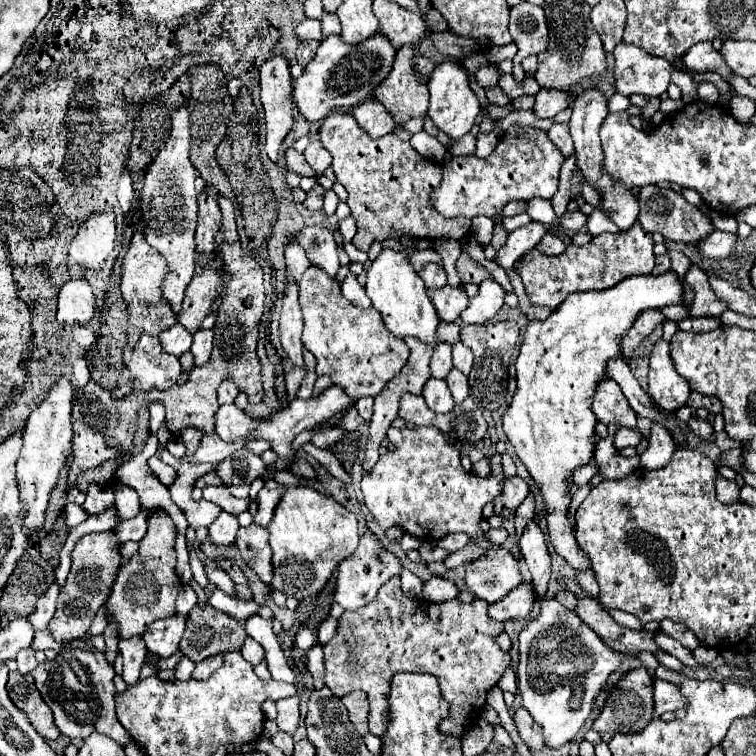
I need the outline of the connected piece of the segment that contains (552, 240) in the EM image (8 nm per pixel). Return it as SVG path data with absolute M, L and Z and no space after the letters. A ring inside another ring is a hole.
M546 233L546 235L540 239L540 243L536 245L536 249L538 249L540 253L544 253L544 255L560 255L560 253L564 253L566 243L564 243L560 237L556 237L554 233Z

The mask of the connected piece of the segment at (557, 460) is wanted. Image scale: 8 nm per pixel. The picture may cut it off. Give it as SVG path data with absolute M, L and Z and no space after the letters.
M668 271L664 275L644 275L644 277L628 277L620 281L618 285L604 289L604 291L584 291L584 293L572 293L556 307L548 319L544 321L530 321L524 333L524 341L520 347L520 355L516 359L516 383L518 389L514 393L514 399L504 413L504 433L508 441L512 443L516 455L526 465L530 477L536 481L536 487L542 493L544 505L546 505L546 521L551 544L558 555L562 555L570 567L576 571L590 569L590 559L578 547L574 537L574 525L568 519L568 509L572 503L570 493L570 477L576 469L588 465L594 459L594 425L596 415L592 411L592 395L596 389L596 383L600 379L606 379L606 363L614 357L620 357L620 339L626 335L628 327L636 321L636 317L644 309L660 309L666 305L680 303L684 291L678 281L678 275L674 271Z

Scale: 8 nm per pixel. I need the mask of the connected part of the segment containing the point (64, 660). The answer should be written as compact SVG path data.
M68 651L58 655L54 661L40 663L32 677L38 691L54 713L56 727L62 735L74 739L86 739L92 733L102 733L112 737L118 745L126 747L132 739L114 715L114 669L108 665L104 653L100 651Z

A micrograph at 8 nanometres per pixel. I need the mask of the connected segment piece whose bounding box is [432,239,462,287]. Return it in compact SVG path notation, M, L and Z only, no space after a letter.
M434 239L432 240L432 243L434 249L442 257L444 269L447 273L447 284L453 287L459 286L461 281L456 271L455 265L462 252L460 243L446 239Z

